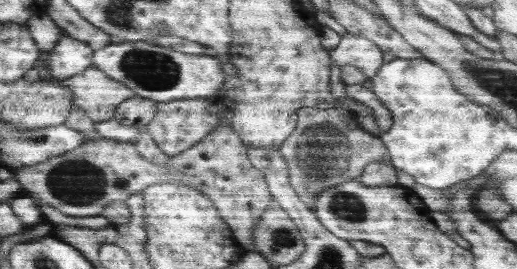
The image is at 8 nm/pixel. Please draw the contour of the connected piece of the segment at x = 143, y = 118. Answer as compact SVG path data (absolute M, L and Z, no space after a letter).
M135 95L117 105L114 119L123 126L145 128L155 117L155 111L157 111L155 105L153 100Z

